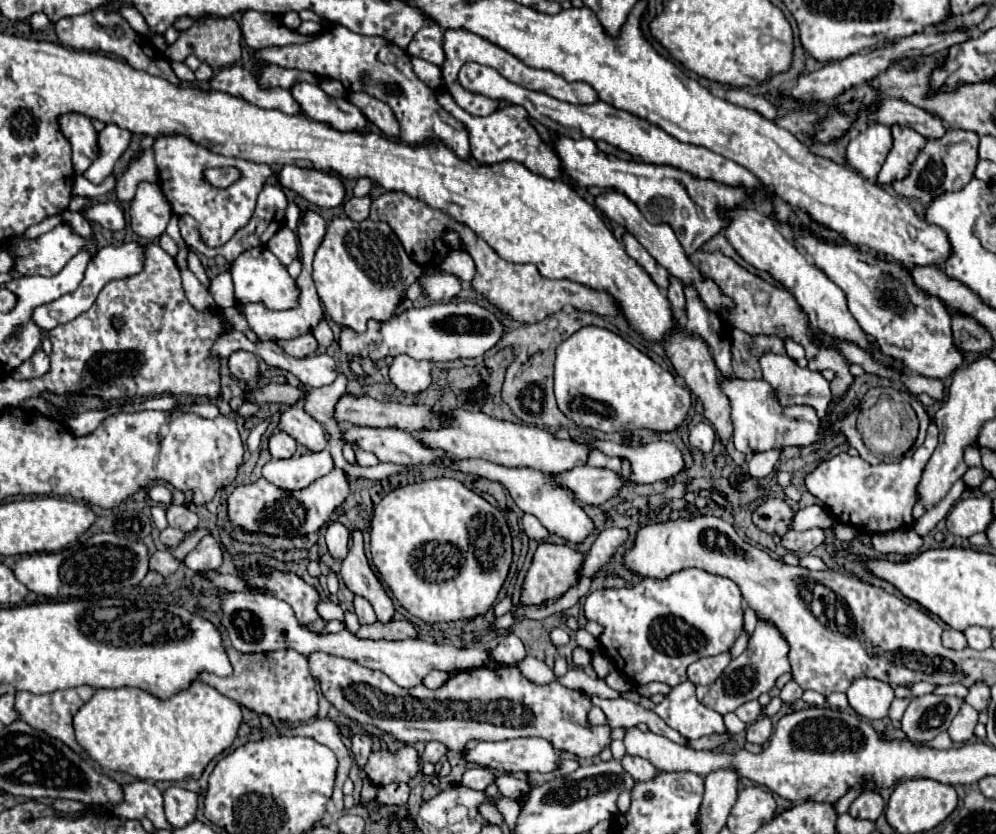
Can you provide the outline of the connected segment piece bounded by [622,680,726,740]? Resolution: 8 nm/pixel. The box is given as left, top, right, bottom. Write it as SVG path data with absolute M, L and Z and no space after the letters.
M686 680L686 682L682 682L682 684L678 684L678 686L674 686L674 688L670 690L670 694L668 694L660 704L654 704L650 698L640 696L638 692L632 692L632 690L622 692L622 696L624 696L626 700L632 700L632 702L640 704L642 708L652 710L652 712L654 712L654 714L658 714L658 716L660 716L660 718L662 718L670 728L678 730L680 734L688 736L690 740L696 740L696 738L702 738L702 736L710 736L710 734L724 734L724 732L726 732L726 726L724 726L722 716L720 716L718 712L712 712L710 708L702 706L702 704L696 700L694 684L692 684L692 682L688 682L688 680Z

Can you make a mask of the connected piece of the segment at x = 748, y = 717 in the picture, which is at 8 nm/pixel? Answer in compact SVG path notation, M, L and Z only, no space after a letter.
M746 702L740 708L736 708L736 716L746 724L752 724L754 720L758 720L760 712L762 712L762 706L758 702Z

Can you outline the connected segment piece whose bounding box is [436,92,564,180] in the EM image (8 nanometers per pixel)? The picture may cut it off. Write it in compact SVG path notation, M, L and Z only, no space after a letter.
M438 92L438 102L440 106L452 114L460 124L464 124L468 138L470 138L470 156L472 160L476 160L476 164L496 164L496 162L504 162L504 160L516 160L522 162L526 168L530 168L536 174L542 174L546 178L562 178L560 172L556 172L556 154L552 152L552 148L548 144L542 142L540 134L536 132L536 128L530 124L530 116L522 106L504 106L500 110L496 110L490 116L472 116L466 110L462 110L454 98L448 92Z

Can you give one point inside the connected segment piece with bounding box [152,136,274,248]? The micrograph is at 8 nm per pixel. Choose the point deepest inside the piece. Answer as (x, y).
(219, 211)

